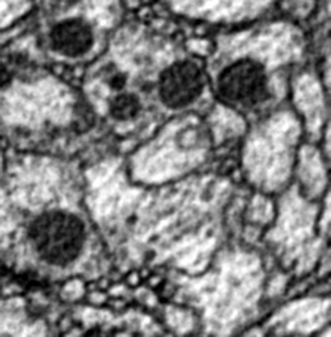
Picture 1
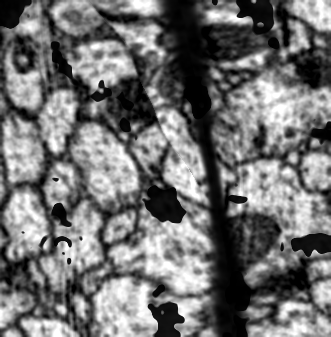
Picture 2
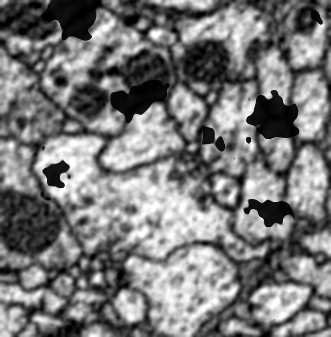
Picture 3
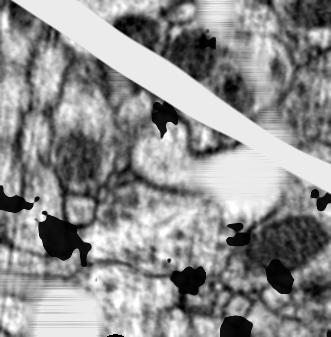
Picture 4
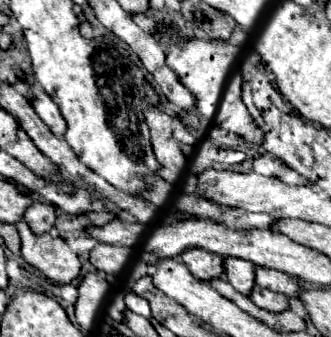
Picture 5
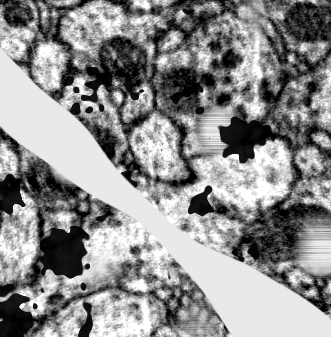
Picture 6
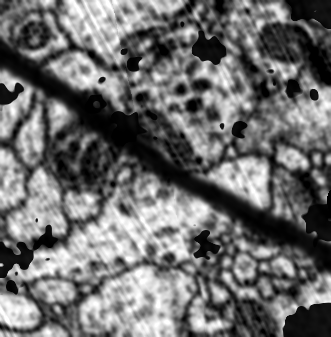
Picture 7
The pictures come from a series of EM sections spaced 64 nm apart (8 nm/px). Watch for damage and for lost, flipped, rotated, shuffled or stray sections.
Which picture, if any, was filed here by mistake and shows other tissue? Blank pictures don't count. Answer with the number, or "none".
5

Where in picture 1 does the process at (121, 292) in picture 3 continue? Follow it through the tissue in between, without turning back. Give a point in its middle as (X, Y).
(183, 321)

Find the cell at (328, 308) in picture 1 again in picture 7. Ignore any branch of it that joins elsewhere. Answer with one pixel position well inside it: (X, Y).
(16, 310)

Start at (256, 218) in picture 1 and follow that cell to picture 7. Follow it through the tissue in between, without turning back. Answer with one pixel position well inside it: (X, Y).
(79, 205)

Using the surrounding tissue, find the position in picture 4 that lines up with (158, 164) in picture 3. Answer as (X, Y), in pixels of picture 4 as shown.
(150, 188)

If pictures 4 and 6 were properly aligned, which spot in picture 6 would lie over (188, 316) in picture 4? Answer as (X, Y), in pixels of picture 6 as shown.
(174, 332)

